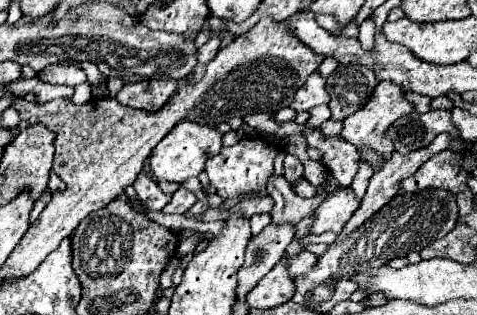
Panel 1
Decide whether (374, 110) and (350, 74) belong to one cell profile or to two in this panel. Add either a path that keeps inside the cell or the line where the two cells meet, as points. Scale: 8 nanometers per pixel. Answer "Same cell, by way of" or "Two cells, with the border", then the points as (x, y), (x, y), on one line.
Two cells, with the border (343, 122), (347, 117), (362, 109), (369, 102), (378, 81)

